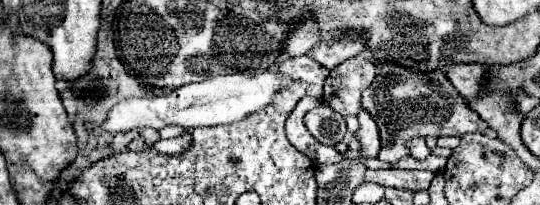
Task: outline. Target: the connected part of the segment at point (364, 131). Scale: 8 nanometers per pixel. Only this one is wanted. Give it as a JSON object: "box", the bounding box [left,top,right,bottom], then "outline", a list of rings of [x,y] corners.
{"box":[357,109,379,157],"outline":[[[361,109],[359,113],[359,135],[357,135],[359,143],[361,143],[361,155],[363,157],[375,157],[379,151],[379,131],[377,125],[373,121],[373,117]]]}

